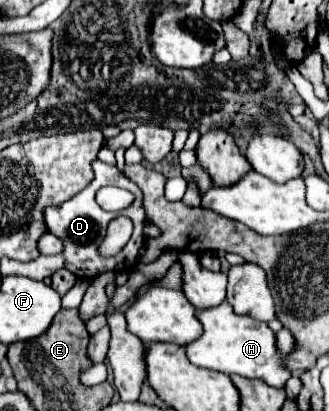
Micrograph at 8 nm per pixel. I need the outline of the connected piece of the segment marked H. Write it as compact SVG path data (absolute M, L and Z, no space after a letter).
M222 302L214 308L200 310L198 320L204 328L202 336L186 344L186 356L194 366L218 370L224 374L240 374L246 378L264 378L266 384L274 388L284 388L290 378L290 370L284 368L282 358L276 350L276 336L266 322L258 322L250 316L234 314L228 302Z

